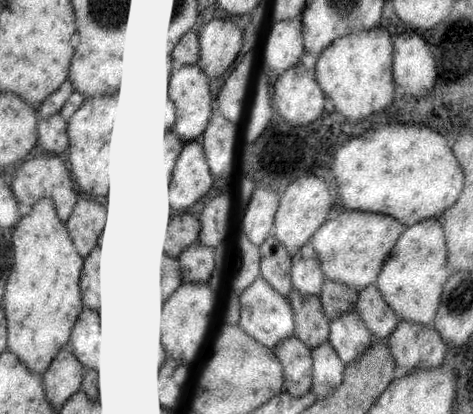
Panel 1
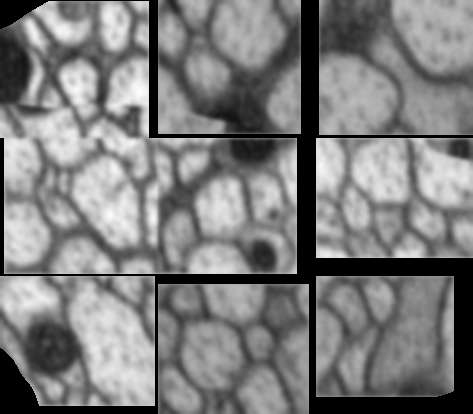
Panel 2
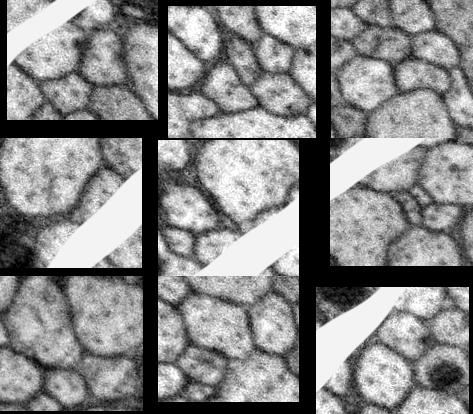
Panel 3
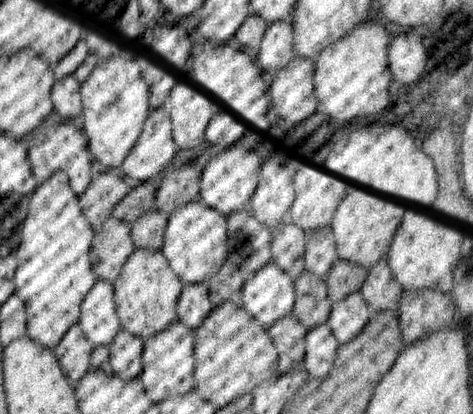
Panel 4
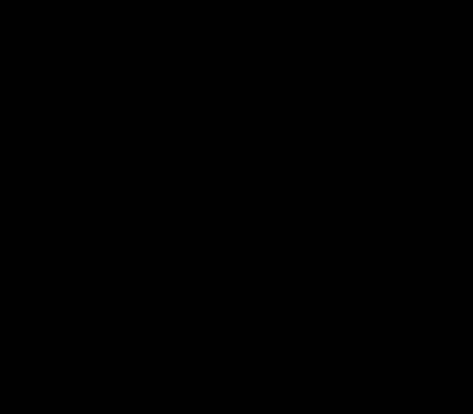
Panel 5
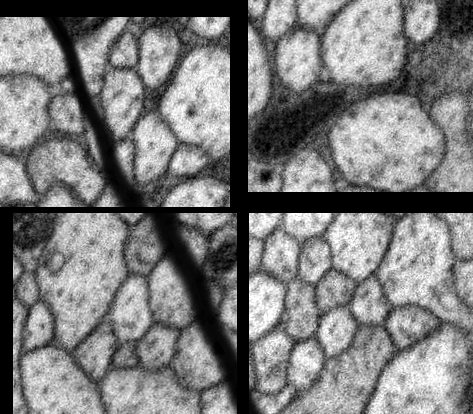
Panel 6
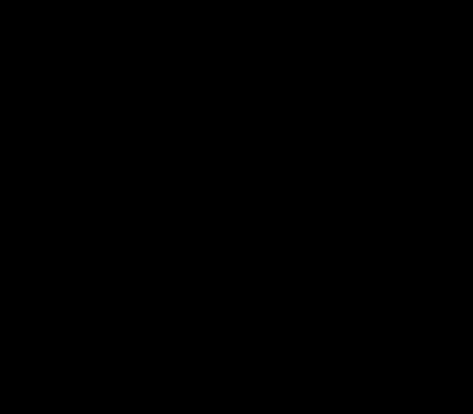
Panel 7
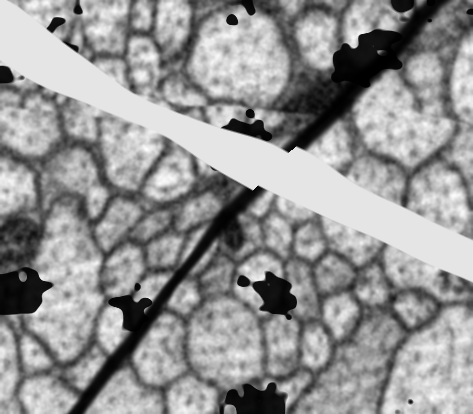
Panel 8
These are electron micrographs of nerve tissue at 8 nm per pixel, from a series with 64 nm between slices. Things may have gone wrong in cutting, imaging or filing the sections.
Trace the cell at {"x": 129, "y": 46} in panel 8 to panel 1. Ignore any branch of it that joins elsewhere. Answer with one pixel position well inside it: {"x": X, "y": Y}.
{"x": 188, "y": 88}

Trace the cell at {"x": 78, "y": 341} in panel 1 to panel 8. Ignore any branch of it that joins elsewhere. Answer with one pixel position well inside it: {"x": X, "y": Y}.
{"x": 115, "y": 337}

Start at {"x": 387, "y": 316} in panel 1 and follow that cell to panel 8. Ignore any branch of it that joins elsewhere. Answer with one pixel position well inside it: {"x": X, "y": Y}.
{"x": 370, "y": 289}

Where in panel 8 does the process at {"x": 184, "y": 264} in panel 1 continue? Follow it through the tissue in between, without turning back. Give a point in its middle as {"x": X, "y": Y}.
{"x": 161, "y": 250}

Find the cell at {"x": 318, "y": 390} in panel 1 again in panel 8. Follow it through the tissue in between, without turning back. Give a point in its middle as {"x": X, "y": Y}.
{"x": 315, "y": 349}

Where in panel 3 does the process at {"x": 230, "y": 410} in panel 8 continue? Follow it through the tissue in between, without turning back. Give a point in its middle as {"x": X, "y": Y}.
{"x": 285, "y": 280}

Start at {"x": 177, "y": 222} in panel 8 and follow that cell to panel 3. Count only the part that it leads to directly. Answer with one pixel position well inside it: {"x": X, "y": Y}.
{"x": 237, "y": 11}

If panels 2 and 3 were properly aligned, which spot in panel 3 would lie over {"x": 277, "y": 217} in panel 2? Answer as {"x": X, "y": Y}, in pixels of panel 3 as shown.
{"x": 431, "y": 338}

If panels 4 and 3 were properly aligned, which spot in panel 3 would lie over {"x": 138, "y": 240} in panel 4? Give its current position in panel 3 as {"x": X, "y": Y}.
{"x": 275, "y": 67}

